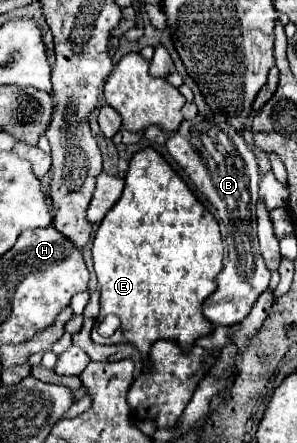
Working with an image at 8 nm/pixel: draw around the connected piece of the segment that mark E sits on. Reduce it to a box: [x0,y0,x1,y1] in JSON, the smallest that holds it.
[91,148,223,364]

